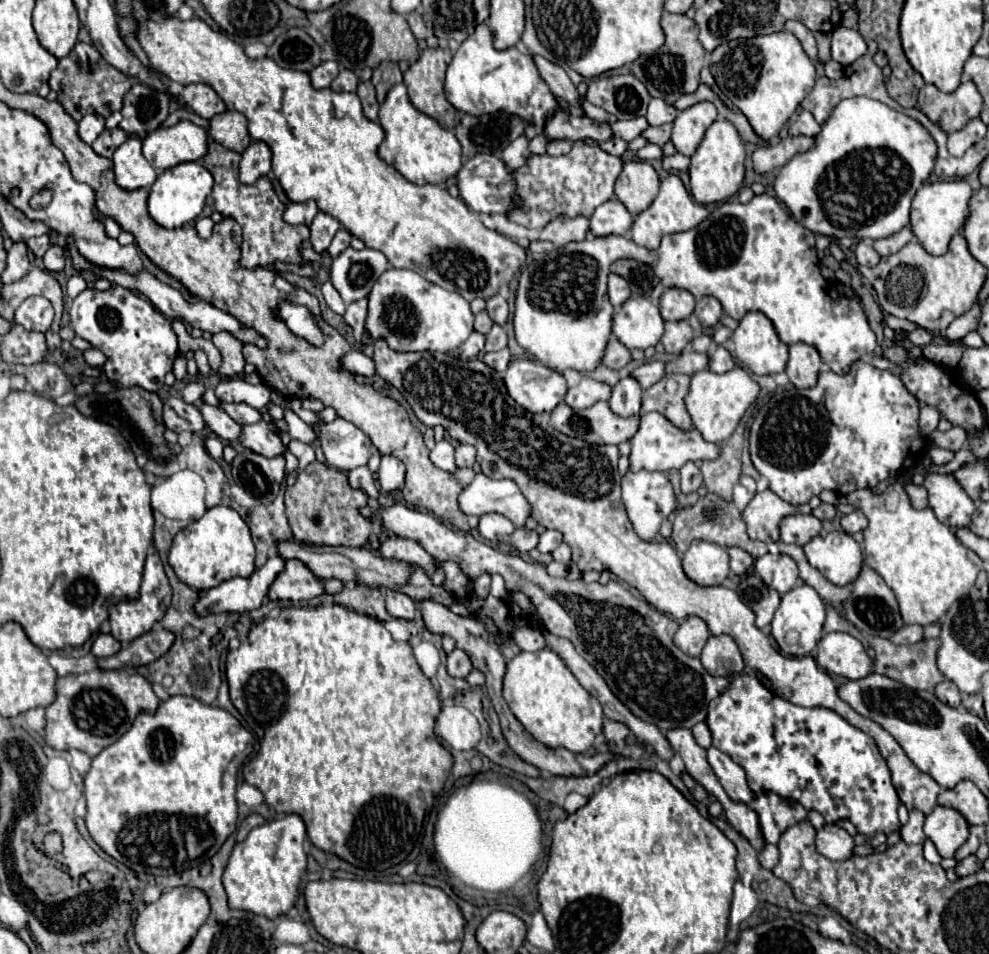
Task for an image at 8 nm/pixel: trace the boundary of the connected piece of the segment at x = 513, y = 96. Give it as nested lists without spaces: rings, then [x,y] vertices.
[[[479,24],[453,54],[445,78],[445,96],[461,112],[481,116],[505,110],[535,126],[541,126],[547,116],[559,112],[557,100],[539,76],[533,58],[529,54],[521,54],[517,48],[507,48],[503,52],[495,50],[493,34],[485,24]]]

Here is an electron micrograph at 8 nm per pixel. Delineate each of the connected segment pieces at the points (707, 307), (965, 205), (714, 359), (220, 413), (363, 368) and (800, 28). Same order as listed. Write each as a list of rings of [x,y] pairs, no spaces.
[[[703,296],[701,300],[697,300],[695,304],[695,314],[699,318],[699,322],[707,328],[707,326],[717,326],[719,318],[723,314],[723,308],[719,304],[717,298],[713,296]]]
[[[939,180],[939,182],[927,182],[923,184],[911,206],[911,226],[919,240],[919,244],[931,254],[941,256],[947,252],[947,246],[951,238],[963,228],[965,220],[969,218],[969,200],[973,196],[971,186],[965,180]]]
[[[717,346],[715,352],[709,358],[709,370],[711,372],[717,372],[717,374],[723,374],[723,372],[729,372],[733,368],[735,368],[733,356],[723,346]]]
[[[199,402],[197,408],[205,420],[205,426],[211,432],[215,432],[221,440],[235,444],[235,436],[239,436],[239,424],[235,420],[231,420],[231,416],[227,416],[223,408],[215,408],[205,402]]]
[[[351,350],[341,358],[341,368],[345,368],[351,374],[361,374],[365,378],[375,376],[375,362],[367,358],[361,350]]]
[[[787,20],[785,24],[785,32],[791,32],[799,38],[803,50],[807,52],[807,56],[811,60],[817,60],[817,44],[815,44],[815,38],[813,38],[813,32],[799,20]]]

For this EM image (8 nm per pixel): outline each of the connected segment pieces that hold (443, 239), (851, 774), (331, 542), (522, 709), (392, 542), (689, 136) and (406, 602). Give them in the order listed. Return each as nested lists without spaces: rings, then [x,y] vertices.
[[[167,18],[163,24],[143,22],[139,24],[139,42],[147,52],[151,66],[179,82],[183,86],[201,82],[211,86],[225,102],[227,110],[241,112],[249,122],[251,140],[261,140],[271,148],[273,172],[291,202],[315,200],[321,212],[337,218],[341,226],[365,242],[367,248],[385,254],[393,268],[409,268],[419,272],[429,282],[459,292],[467,302],[475,298],[491,298],[501,286],[507,286],[515,272],[523,266],[527,254],[525,248],[511,238],[489,230],[479,220],[477,212],[471,212],[461,198],[453,198],[443,186],[425,184],[417,186],[405,180],[391,164],[377,156],[377,148],[385,138],[379,122],[371,122],[359,110],[359,96],[355,92],[331,92],[331,88],[311,88],[309,74],[281,68],[271,58],[251,60],[243,48],[219,31],[211,30],[203,20],[191,18],[181,22],[179,18]]]
[[[743,672],[731,680],[727,692],[711,700],[705,722],[713,734],[713,746],[731,756],[731,760],[745,770],[747,782],[755,794],[775,792],[787,800],[795,800],[807,810],[817,810],[827,824],[849,818],[857,832],[867,836],[875,832],[889,834],[899,830],[899,796],[891,784],[891,772],[885,760],[879,756],[875,740],[859,728],[847,724],[847,720],[843,720],[837,712],[827,708],[795,706],[769,692],[755,678],[755,674]]]
[[[313,460],[297,478],[293,486],[285,490],[287,520],[295,540],[305,544],[323,546],[353,546],[361,548],[367,544],[371,534],[371,522],[359,516],[359,508],[367,504],[365,492],[355,492],[347,484],[347,474],[331,468],[319,460]]]
[[[537,650],[537,652],[521,652],[513,660],[507,662],[507,674],[503,678],[503,698],[509,704],[511,712],[517,716],[517,720],[525,726],[525,730],[545,744],[547,748],[567,748],[569,752],[581,754],[587,752],[595,740],[597,734],[603,730],[603,710],[595,696],[591,696],[571,674],[571,670],[555,656],[551,650]]]
[[[389,536],[381,544],[381,556],[403,560],[403,562],[409,562],[409,564],[419,564],[427,574],[435,572],[435,560],[431,560],[431,554],[427,554],[417,542],[407,540],[407,538]]]
[[[699,102],[687,110],[681,110],[673,122],[673,144],[683,156],[691,156],[705,130],[717,120],[717,108],[711,102]]]
[[[387,590],[385,594],[385,604],[387,604],[387,612],[395,618],[403,618],[403,620],[411,620],[415,616],[415,602],[401,592],[395,590]]]

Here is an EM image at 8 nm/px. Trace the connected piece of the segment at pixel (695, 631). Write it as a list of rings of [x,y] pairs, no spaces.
[[[689,616],[681,622],[679,630],[675,632],[673,642],[687,656],[699,656],[709,636],[711,636],[711,632],[709,632],[707,624],[697,616]]]

